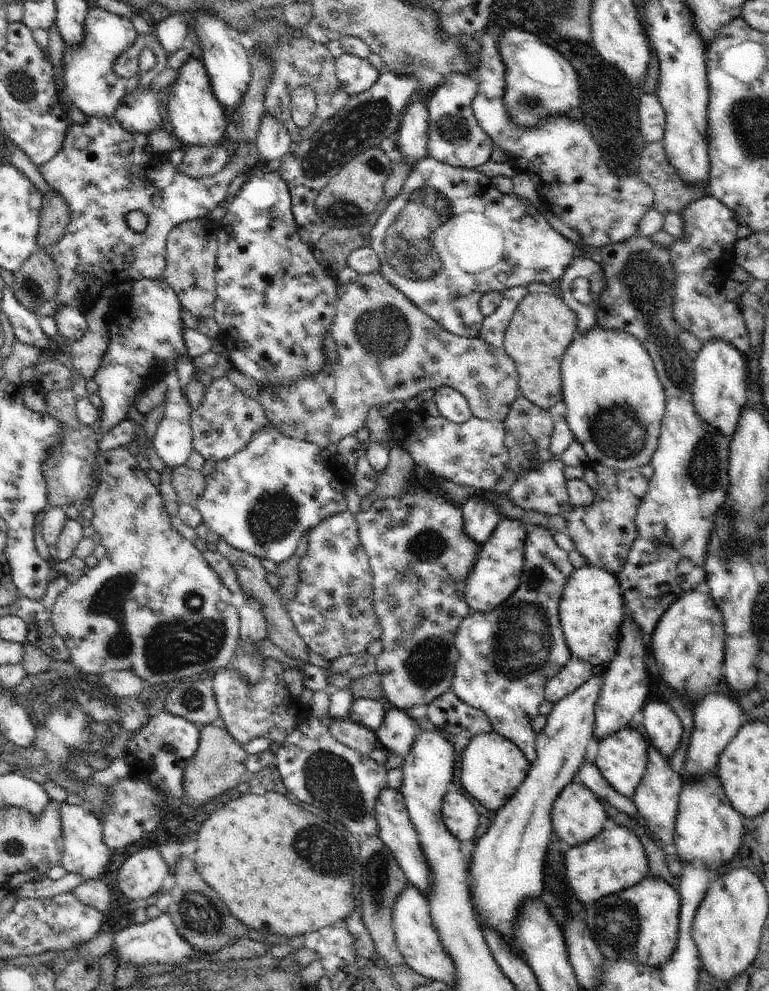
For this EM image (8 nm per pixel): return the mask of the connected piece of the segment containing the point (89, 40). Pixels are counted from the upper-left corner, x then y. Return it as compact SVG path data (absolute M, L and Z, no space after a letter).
M92 5L84 24L84 38L76 46L66 46L63 51L62 70L63 89L58 89L58 100L64 106L73 105L84 116L106 120L114 117L120 102L136 92L136 84L130 84L130 78L122 78L113 70L116 58L127 52L135 44L139 34L129 18L107 12L100 6Z

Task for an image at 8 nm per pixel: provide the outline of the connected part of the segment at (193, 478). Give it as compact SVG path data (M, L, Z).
M181 465L170 472L172 489L176 492L180 503L197 508L200 496L206 489L205 477L201 472Z

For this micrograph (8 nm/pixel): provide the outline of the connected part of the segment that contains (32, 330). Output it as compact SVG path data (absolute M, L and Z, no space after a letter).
M5 285L2 290L1 310L12 324L15 338L30 346L36 346L43 352L49 351L50 338L41 330L40 320L18 303L14 292L8 285Z

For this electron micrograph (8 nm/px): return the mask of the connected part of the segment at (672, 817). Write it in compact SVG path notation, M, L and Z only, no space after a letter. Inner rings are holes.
M650 744L647 750L648 760L644 776L633 794L633 803L643 818L643 822L657 836L658 844L670 850L673 844L676 815L683 787L683 778L674 772L666 758L654 745Z

